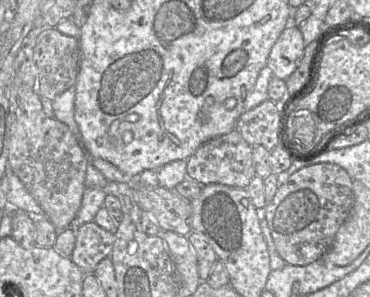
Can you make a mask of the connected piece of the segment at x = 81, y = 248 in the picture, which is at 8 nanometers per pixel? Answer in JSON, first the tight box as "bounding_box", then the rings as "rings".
{"bounding_box":[70,222,114,275],"rings":[[[95,222],[85,223],[73,230],[76,241],[70,259],[85,275],[89,275],[101,260],[109,257],[114,233],[104,230]]]}

